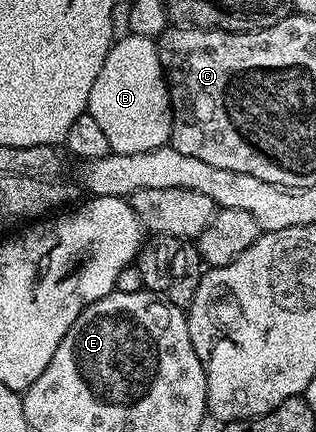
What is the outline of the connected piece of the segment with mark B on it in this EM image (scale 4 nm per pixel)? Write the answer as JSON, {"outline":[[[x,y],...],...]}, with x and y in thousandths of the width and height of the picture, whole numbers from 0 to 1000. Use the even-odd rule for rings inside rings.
{"outline":[[[418,74],[399,83],[373,83],[339,118],[339,137],[326,137],[326,155],[313,155],[313,176],[288,201],[275,259],[313,282],[354,352],[427,359],[538,333],[547,245],[535,238],[535,199],[503,146],[494,93]]]}

